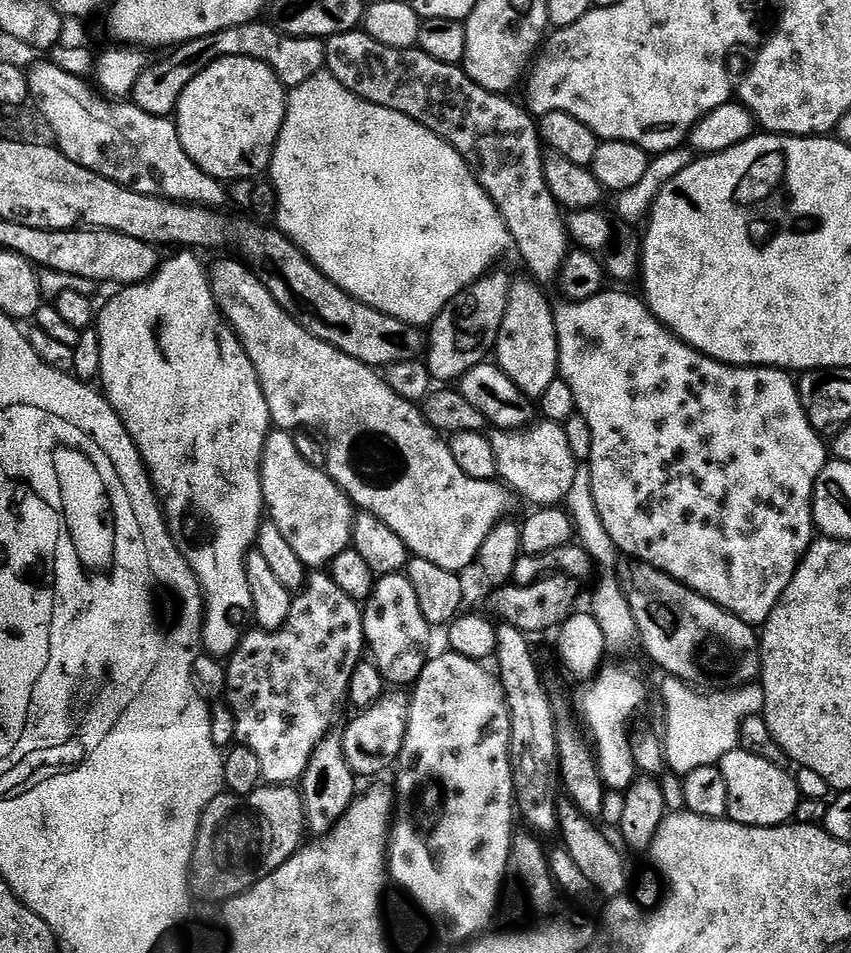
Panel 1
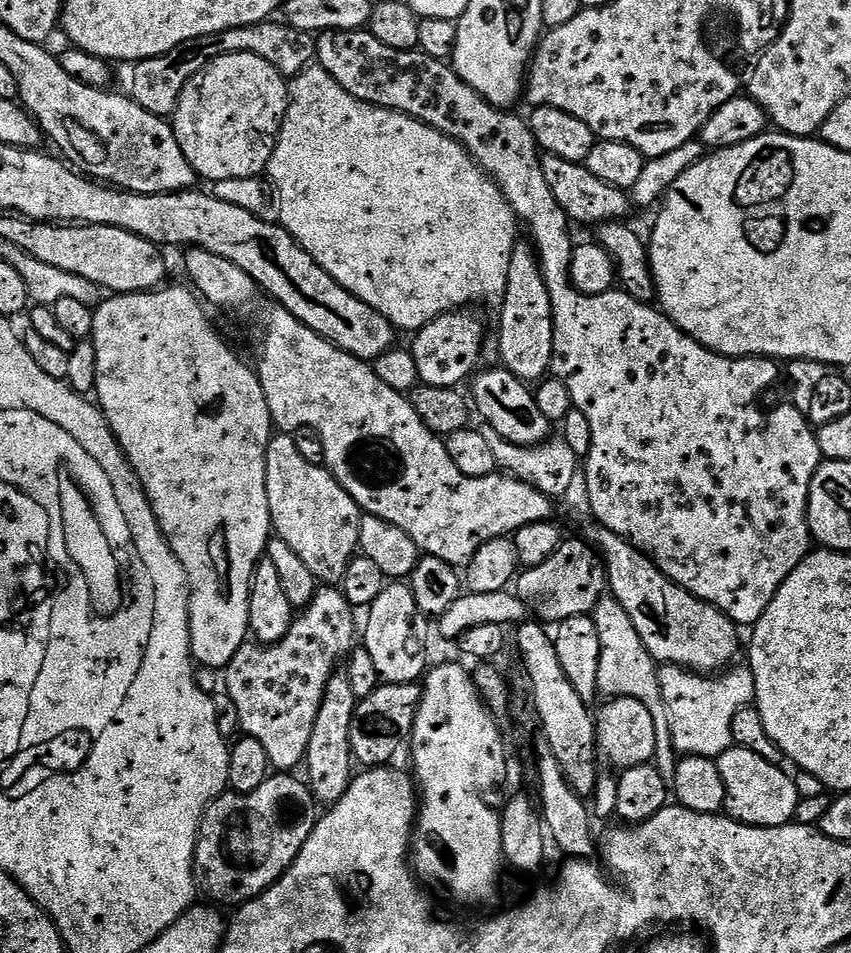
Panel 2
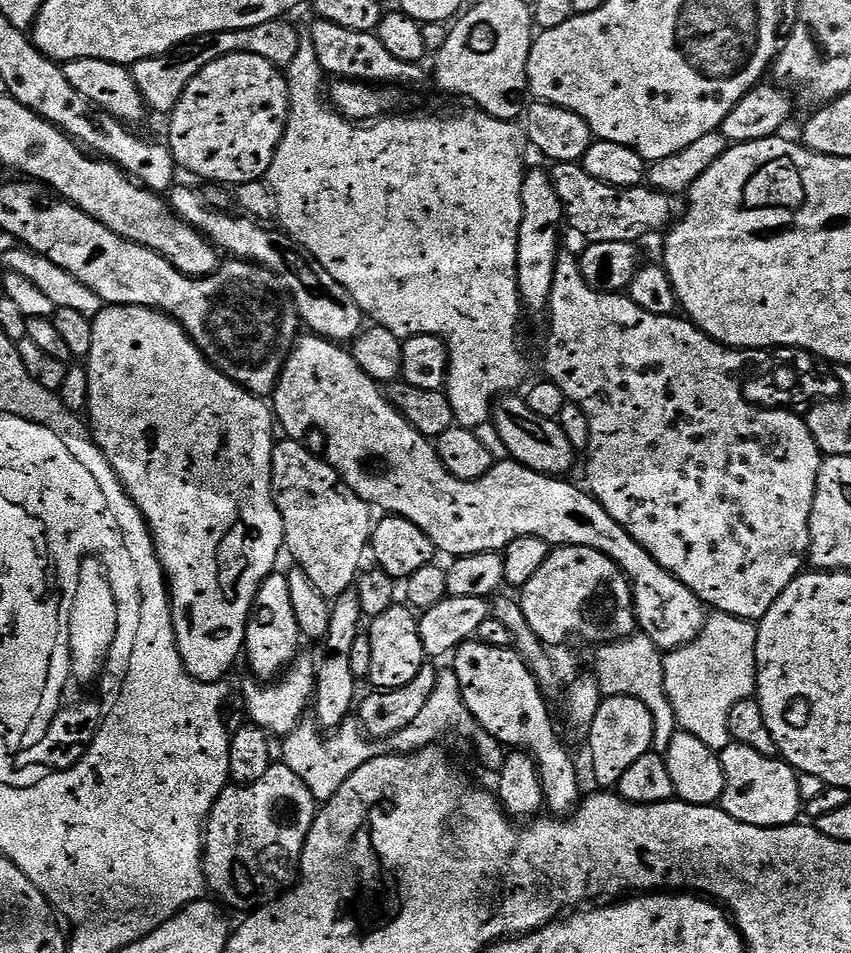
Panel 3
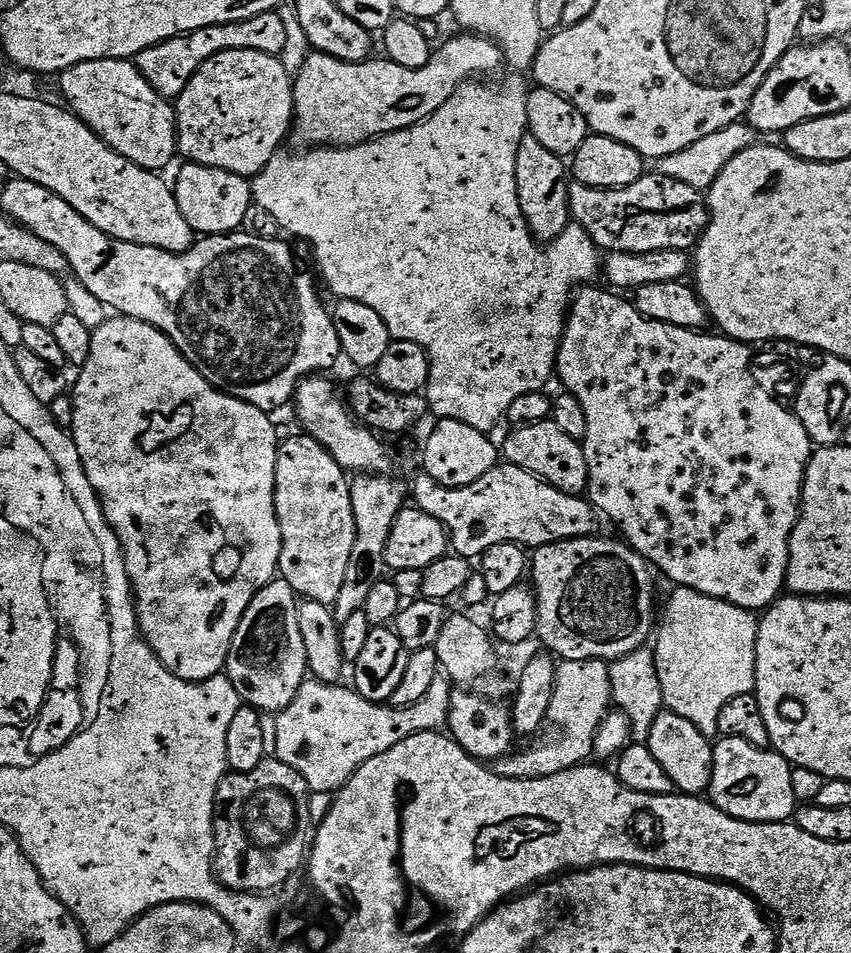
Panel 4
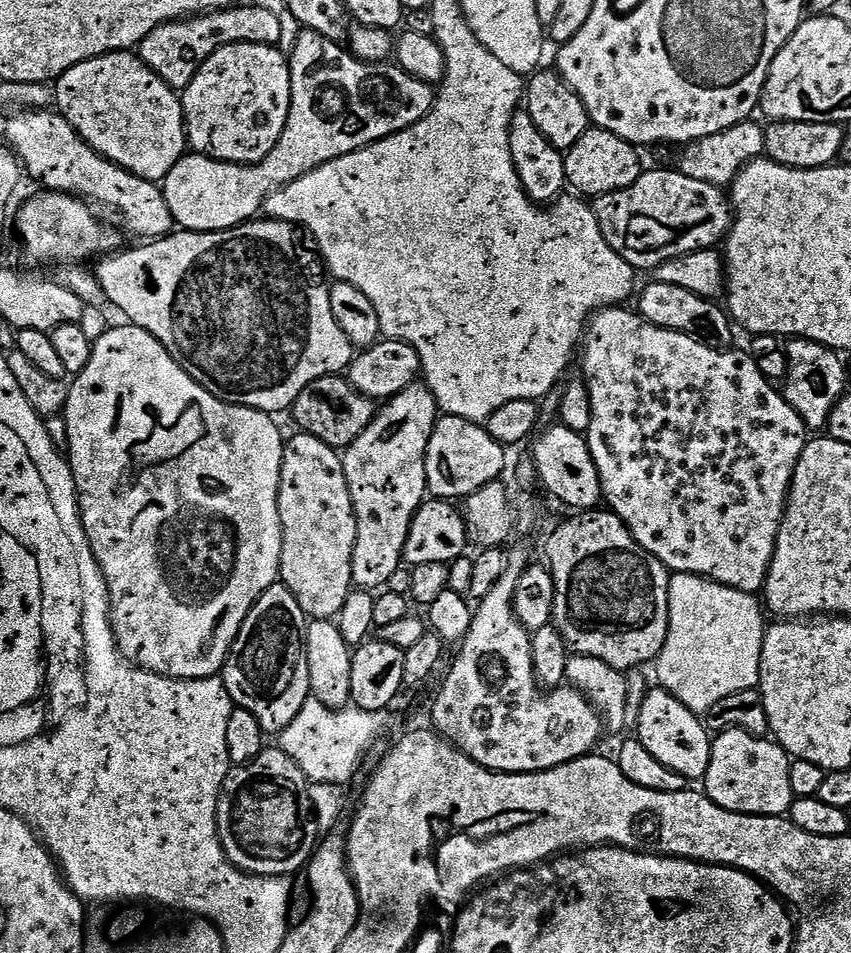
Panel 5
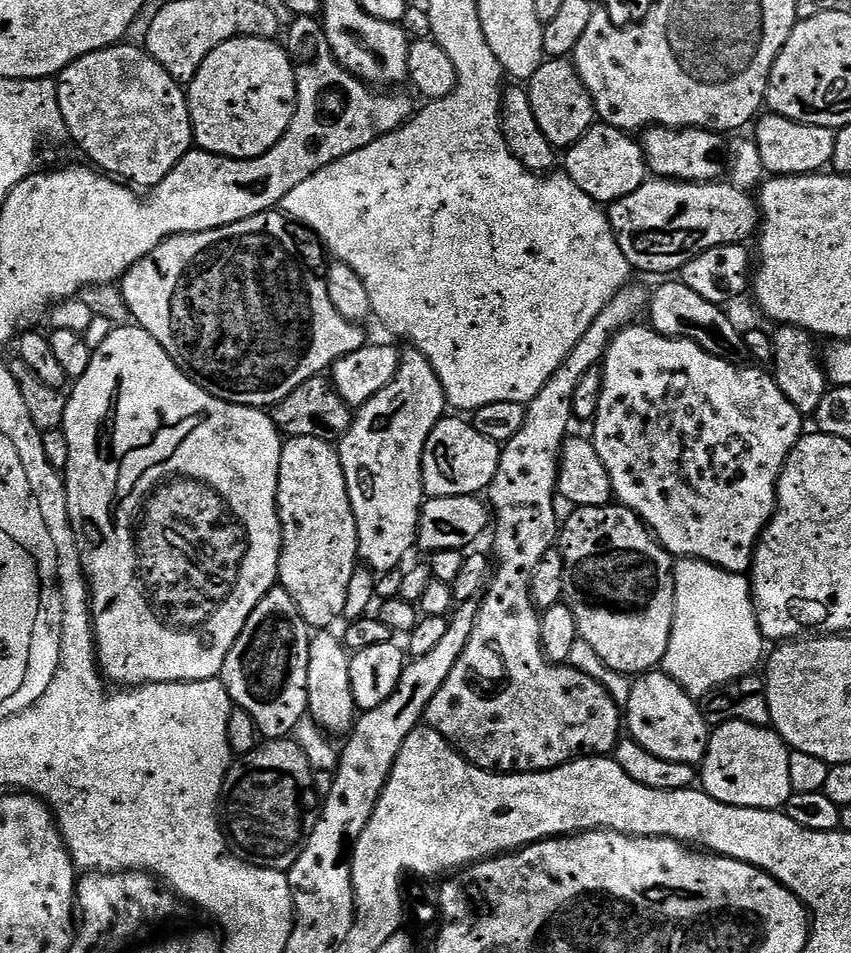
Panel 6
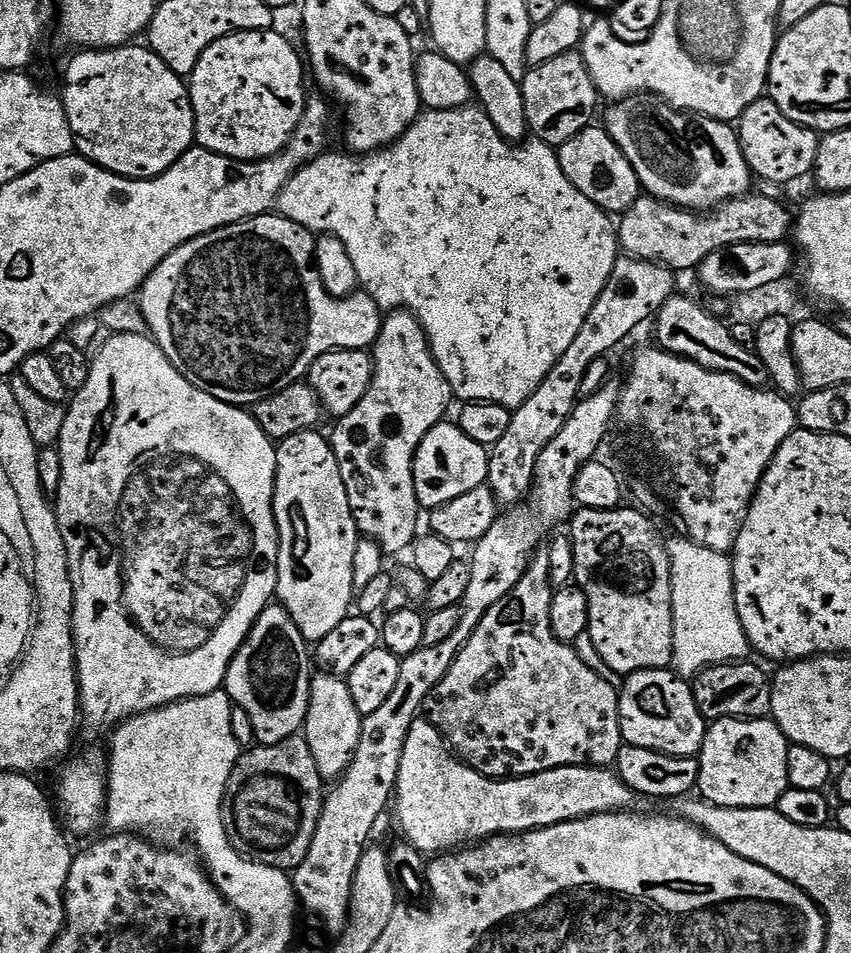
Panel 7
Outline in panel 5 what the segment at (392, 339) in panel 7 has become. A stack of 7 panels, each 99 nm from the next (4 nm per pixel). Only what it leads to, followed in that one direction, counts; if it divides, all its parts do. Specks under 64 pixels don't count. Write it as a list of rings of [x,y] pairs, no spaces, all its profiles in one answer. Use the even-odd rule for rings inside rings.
[[[413,382],[410,386],[406,386],[406,390],[402,390],[396,396],[391,396],[388,400],[383,401],[379,405],[376,416],[370,422],[370,426],[366,426],[366,430],[362,430],[362,434],[350,447],[343,449],[342,459],[344,461],[344,473],[346,474],[346,482],[350,486],[350,498],[354,502],[354,510],[356,511],[356,545],[354,546],[354,554],[352,555],[352,583],[360,590],[380,590],[385,587],[390,578],[390,574],[394,574],[402,567],[404,559],[404,547],[406,546],[406,538],[410,534],[410,526],[412,519],[418,509],[422,507],[426,497],[429,495],[428,479],[426,478],[426,450],[428,443],[432,437],[432,431],[438,419],[438,409],[436,399],[428,385],[423,382]]]

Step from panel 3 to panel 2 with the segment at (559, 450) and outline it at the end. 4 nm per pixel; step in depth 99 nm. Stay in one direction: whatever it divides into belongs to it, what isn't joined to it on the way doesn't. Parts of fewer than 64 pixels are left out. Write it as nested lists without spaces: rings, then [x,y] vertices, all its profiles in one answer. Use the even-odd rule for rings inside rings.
[[[495,367],[489,372],[482,373],[481,371],[471,381],[473,384],[470,396],[474,401],[475,411],[476,408],[480,411],[479,419],[492,426],[502,438],[520,447],[534,447],[536,444],[544,443],[549,439],[548,431],[554,428],[554,424],[546,418],[546,414],[542,414],[542,410],[538,410],[538,402],[533,389],[507,368]]]

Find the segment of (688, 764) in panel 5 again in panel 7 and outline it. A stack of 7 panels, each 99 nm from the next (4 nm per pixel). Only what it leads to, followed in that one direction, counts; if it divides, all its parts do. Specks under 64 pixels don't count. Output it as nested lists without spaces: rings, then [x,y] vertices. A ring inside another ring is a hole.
[[[668,668],[629,672],[618,688],[620,694],[620,738],[624,744],[658,750],[671,756],[695,757],[704,744],[706,721],[698,710],[687,679]]]

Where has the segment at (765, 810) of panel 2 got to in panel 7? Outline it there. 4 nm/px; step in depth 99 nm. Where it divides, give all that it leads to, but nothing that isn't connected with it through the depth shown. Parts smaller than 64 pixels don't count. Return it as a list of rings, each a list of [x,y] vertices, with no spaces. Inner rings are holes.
[[[771,718],[763,720],[713,720],[704,733],[704,744],[698,753],[700,783],[698,792],[707,803],[720,808],[771,808],[789,788],[786,754],[790,741]]]

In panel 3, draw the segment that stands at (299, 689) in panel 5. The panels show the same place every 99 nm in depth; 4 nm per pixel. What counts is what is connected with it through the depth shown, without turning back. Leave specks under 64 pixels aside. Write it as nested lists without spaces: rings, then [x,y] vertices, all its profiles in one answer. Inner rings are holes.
[[[273,571],[265,578],[252,604],[252,615],[248,617],[248,629],[244,635],[243,655],[248,656],[248,668],[253,677],[268,682],[279,677],[301,651],[302,637],[298,618],[294,618],[294,602],[290,602],[288,577],[283,571]]]

